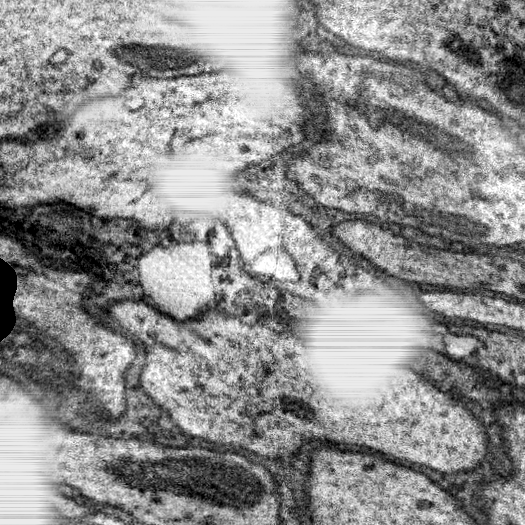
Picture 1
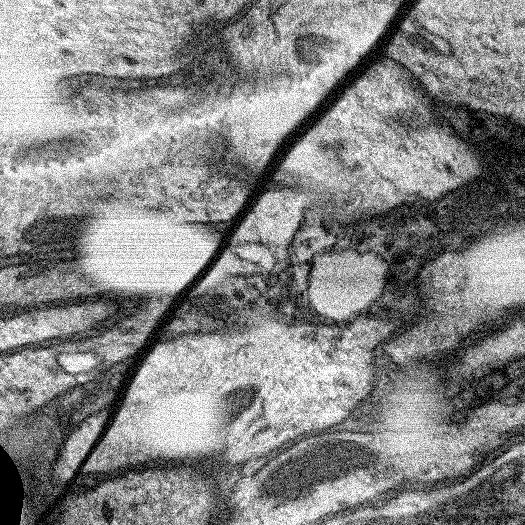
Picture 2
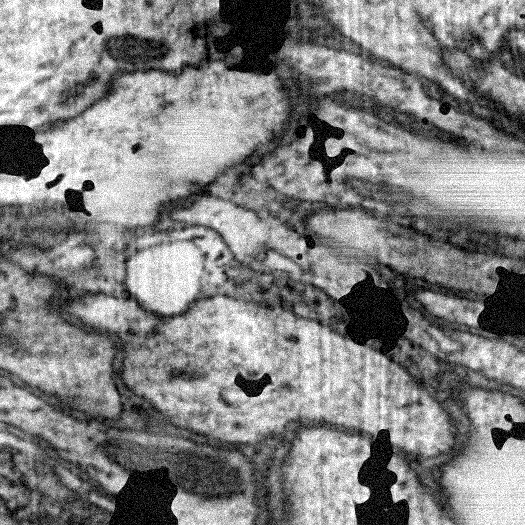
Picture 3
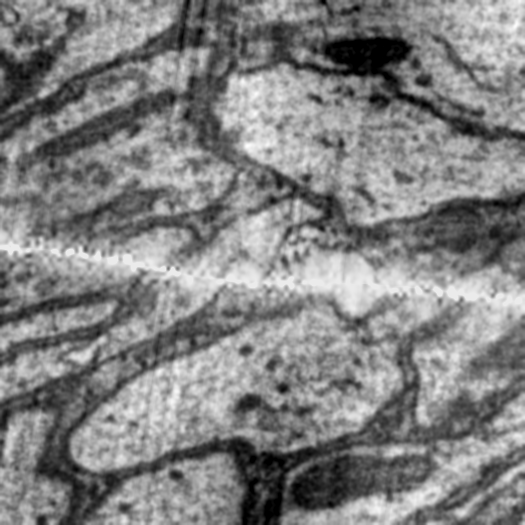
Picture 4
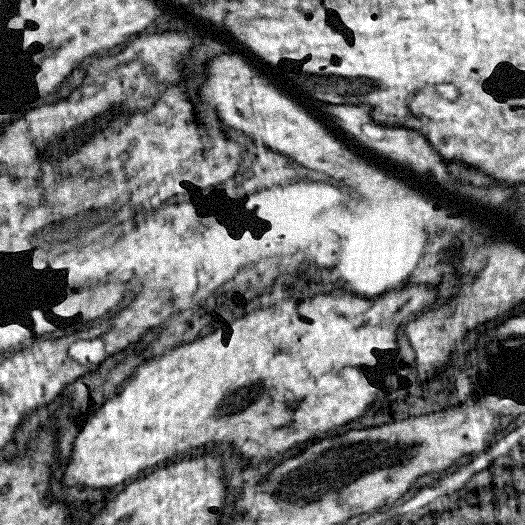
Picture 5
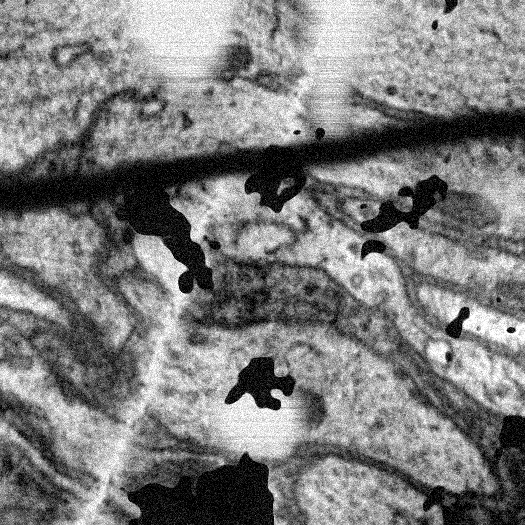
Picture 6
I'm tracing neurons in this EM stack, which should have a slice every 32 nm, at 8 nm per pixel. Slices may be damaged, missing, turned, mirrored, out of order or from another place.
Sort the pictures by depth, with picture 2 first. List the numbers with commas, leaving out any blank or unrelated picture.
2, 6, 5, 1, 4, 3

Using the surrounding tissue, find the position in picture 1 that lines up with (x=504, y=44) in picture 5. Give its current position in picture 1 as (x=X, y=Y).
(x=10, y=14)

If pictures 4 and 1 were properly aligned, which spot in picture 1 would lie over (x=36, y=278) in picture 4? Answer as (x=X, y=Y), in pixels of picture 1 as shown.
(x=496, y=270)

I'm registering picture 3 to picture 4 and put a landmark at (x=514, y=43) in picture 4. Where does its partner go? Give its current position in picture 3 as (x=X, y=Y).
(x=11, y=40)

